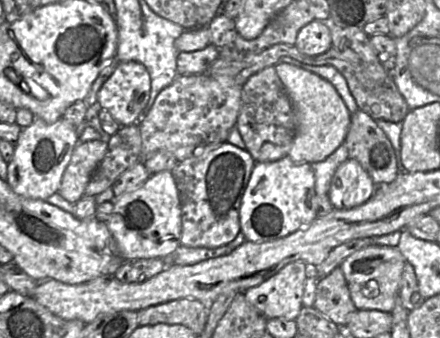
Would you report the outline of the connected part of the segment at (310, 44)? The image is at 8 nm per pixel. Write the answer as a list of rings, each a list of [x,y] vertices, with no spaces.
[[[314,20],[302,27],[297,35],[295,46],[304,54],[317,56],[332,47],[329,23]]]

